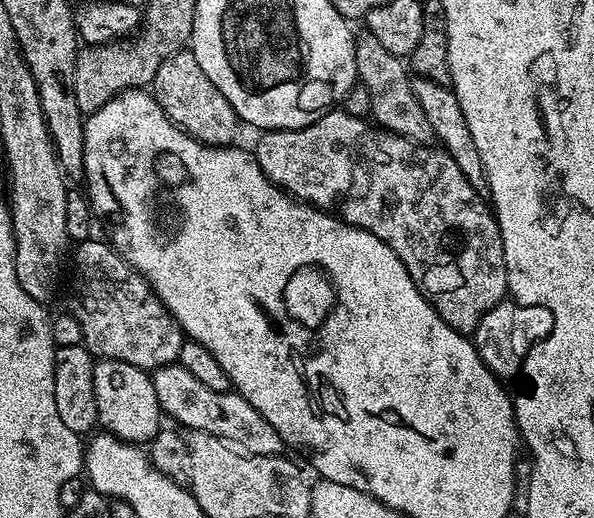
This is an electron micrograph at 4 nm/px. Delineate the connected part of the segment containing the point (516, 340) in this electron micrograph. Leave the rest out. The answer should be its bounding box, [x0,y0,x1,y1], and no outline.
[474,299,554,379]

